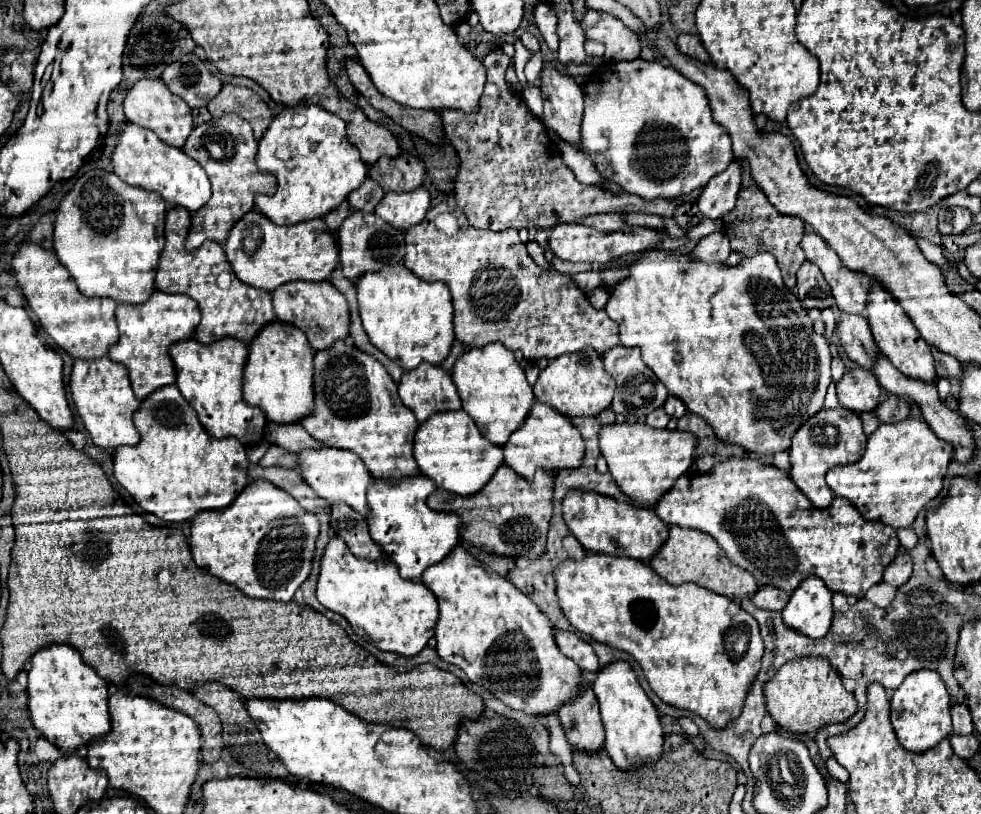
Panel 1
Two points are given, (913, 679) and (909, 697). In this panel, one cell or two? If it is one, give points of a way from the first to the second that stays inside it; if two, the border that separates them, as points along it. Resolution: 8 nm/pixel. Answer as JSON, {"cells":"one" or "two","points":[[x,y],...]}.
{"cells":"one","points":[[918,692]]}

